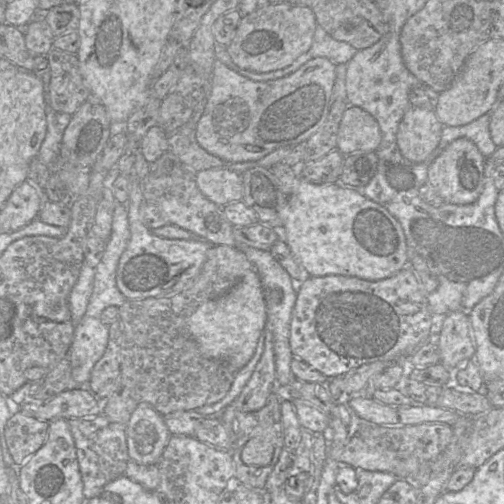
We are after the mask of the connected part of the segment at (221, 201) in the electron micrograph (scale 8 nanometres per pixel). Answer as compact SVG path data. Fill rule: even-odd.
M209 169L198 172L195 182L200 192L220 207L242 201L242 174L228 169Z

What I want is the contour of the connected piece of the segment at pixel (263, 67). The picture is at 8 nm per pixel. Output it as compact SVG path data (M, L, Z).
M264 3L252 13L242 16L236 34L226 48L233 63L240 69L268 73L290 66L312 46L317 27L312 9L286 3Z

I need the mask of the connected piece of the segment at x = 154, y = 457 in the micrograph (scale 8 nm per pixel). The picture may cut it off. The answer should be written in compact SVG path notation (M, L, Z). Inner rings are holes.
M143 402L125 426L130 460L140 465L157 464L171 437L164 416L151 404Z

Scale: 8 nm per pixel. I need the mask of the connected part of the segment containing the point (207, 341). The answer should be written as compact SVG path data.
M253 269L224 295L200 305L191 315L188 329L205 357L224 361L238 371L253 357L266 322L263 286Z

